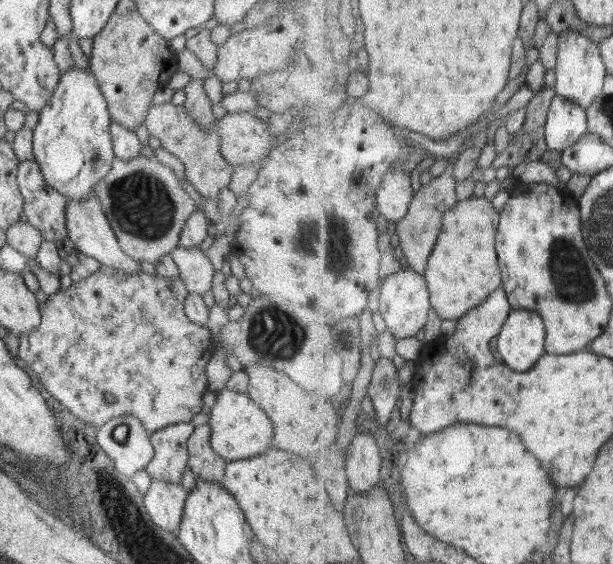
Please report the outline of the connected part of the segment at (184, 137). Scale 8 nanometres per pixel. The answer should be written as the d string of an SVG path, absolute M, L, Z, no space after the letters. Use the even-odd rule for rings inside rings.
M171 102L151 105L145 124L150 134L160 140L162 147L181 160L185 167L186 178L195 190L205 198L217 202L221 189L230 184L235 167L228 164L219 152L221 137L215 134L205 136L207 132L199 128L199 124L195 124L195 120L187 114L184 106Z

